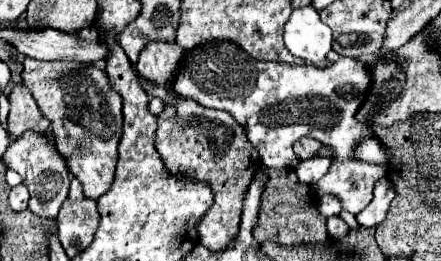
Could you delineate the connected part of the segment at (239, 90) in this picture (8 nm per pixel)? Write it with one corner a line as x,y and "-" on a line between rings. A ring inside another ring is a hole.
208,43
204,47
196,47
196,51
190,51
184,55
180,63
180,75
176,75
176,93
196,99
200,105
210,109
228,111
244,129
250,139
250,143
258,149
262,163
266,167
290,167
290,147
300,137
308,135
318,139
320,143
334,149
334,165
330,171
314,185
312,193
316,197
322,195
334,195
340,199
342,209
350,211
352,215
358,215
370,201
376,181
386,177
386,167
382,165
368,165
368,163
356,163
350,159
352,147
366,137
370,131
368,127
360,127
352,115
356,113
356,107
360,107
360,99
364,99
364,87
368,87
368,69
360,67
354,59
340,57
338,63
330,67
316,67
316,65
288,65
288,63
268,63
268,61
256,61
248,53
240,51
234,43

